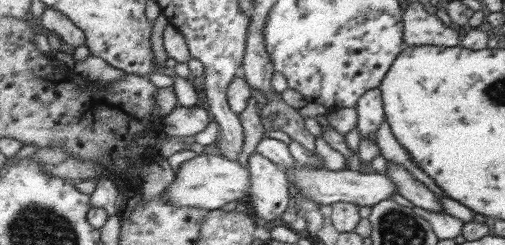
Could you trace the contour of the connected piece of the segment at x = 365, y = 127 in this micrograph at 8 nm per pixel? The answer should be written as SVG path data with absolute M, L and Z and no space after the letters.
M380 87L370 89L364 96L361 96L356 107L359 114L358 129L361 133L361 139L369 137L374 140L376 145L378 145L376 133L379 131L383 120L386 119L383 100L383 92Z

